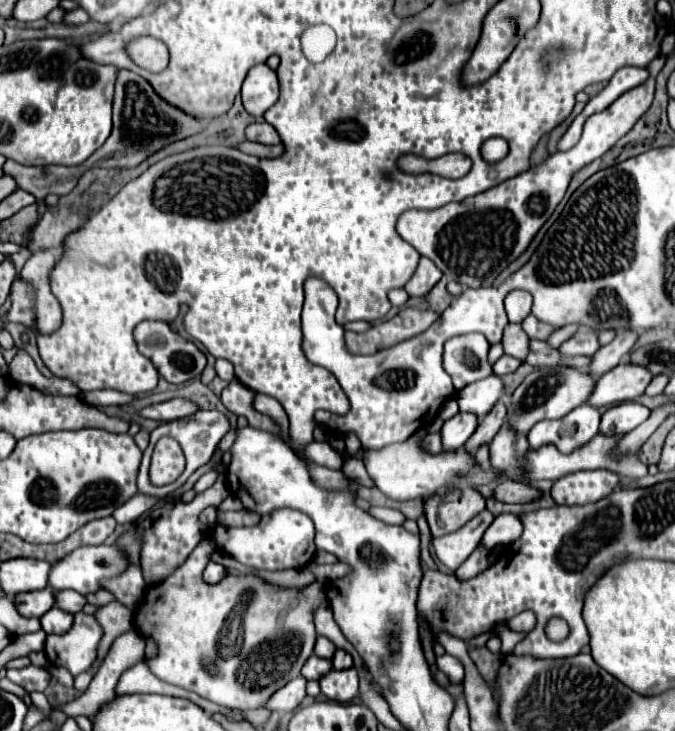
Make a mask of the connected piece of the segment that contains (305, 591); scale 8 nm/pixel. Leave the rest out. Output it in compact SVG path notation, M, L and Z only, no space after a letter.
M205 536L179 570L161 584L149 586L145 602L135 612L135 628L143 636L155 638L159 644L157 658L147 660L151 672L159 680L191 690L225 708L263 708L277 690L301 674L305 660L313 654L317 638L313 610L323 602L325 590L319 582L297 590L273 586L255 576L225 576L219 584L207 584L203 580L203 570L215 548L215 540Z

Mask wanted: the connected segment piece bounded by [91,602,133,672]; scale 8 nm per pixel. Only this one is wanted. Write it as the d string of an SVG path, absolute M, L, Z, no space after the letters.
M111 602L111 604L101 606L99 612L95 614L95 618L97 618L99 624L103 626L105 636L103 636L103 640L101 640L101 644L99 644L99 656L97 656L95 664L91 666L93 672L97 670L97 664L101 662L101 658L103 658L105 652L107 652L107 648L113 644L113 640L115 640L119 634L123 634L123 632L127 632L127 630L133 628L133 614L131 614L127 608L123 608L123 604L119 604L119 602Z

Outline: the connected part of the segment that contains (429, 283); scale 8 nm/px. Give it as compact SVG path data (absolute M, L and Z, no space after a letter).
M421 258L415 276L405 284L405 290L409 292L409 296L425 296L439 280L441 280L443 272L439 268L435 268L433 260Z

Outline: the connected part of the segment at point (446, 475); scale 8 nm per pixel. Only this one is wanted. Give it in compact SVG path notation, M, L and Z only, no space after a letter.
M425 430L415 432L403 444L391 444L381 450L365 450L361 452L361 460L365 462L369 478L375 486L393 500L413 500L417 496L429 496L433 492L441 492L445 488L461 488L461 486L483 486L487 482L501 482L503 478L493 470L483 470L481 466L473 464L473 456L465 452L441 452L441 454L427 454L419 448L419 434Z

